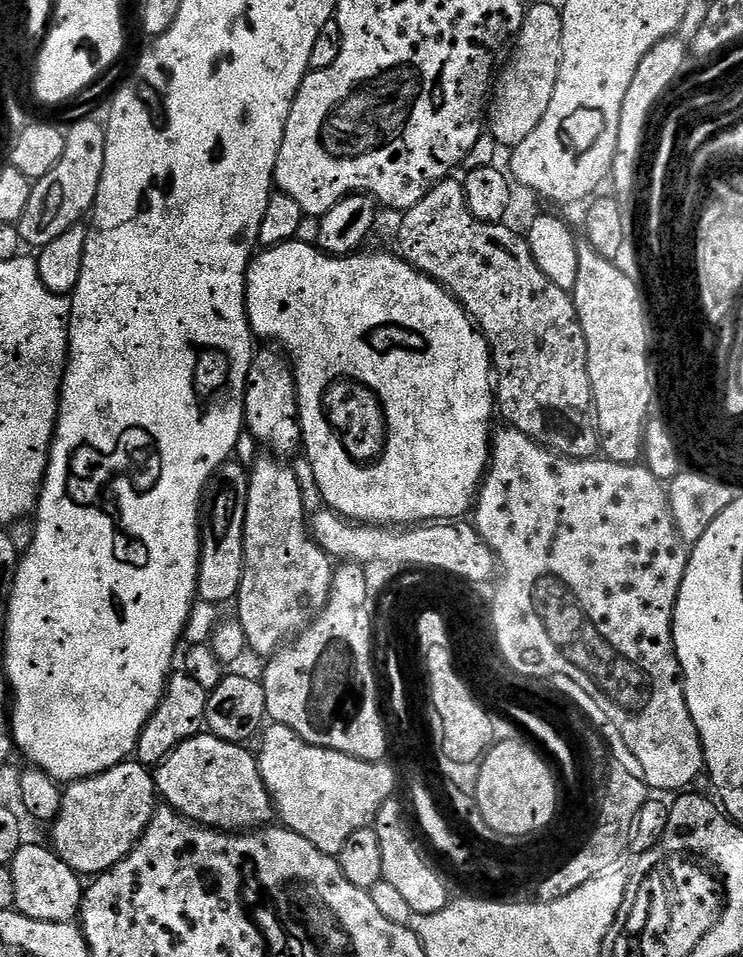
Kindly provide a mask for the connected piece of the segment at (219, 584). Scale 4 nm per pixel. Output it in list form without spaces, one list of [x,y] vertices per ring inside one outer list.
[[[229,462],[220,467],[219,478],[209,480],[204,488],[204,500],[224,500],[220,508],[207,509],[206,519],[200,525],[200,569],[196,590],[199,599],[217,606],[224,606],[227,600],[235,601],[242,585],[243,576],[243,527],[246,523],[246,504],[249,469],[239,462]]]

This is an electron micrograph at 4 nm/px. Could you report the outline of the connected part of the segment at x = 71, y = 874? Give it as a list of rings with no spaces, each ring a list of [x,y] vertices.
[[[21,843],[10,867],[14,874],[15,911],[42,922],[63,924],[75,921],[79,917],[82,899],[81,877],[73,868],[66,866],[66,862],[62,862],[62,858],[57,856],[51,847],[43,848],[40,844]]]

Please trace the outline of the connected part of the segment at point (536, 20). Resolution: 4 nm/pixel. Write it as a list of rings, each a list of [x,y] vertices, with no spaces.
[[[536,4],[527,9],[520,32],[516,35],[516,53],[508,65],[499,69],[486,109],[486,128],[497,144],[511,150],[534,134],[534,126],[542,122],[542,114],[554,98],[558,70],[562,66],[562,11],[552,4]]]

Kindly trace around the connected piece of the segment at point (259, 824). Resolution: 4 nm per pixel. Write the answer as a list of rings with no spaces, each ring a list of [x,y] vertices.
[[[201,734],[190,738],[186,742],[179,744],[177,748],[166,757],[160,765],[155,769],[154,775],[156,778],[156,791],[158,793],[159,799],[164,800],[169,809],[173,812],[180,813],[181,816],[184,816],[188,820],[191,820],[194,824],[202,824],[206,828],[213,829],[218,832],[227,832],[229,834],[248,834],[253,830],[263,829],[265,826],[271,825],[274,820],[274,805],[272,803],[272,795],[268,793],[268,787],[264,784],[264,779],[260,773],[260,765],[258,763],[257,757],[252,756],[247,752],[245,745],[240,742],[233,742],[231,740],[223,740],[217,736],[211,734]]]

